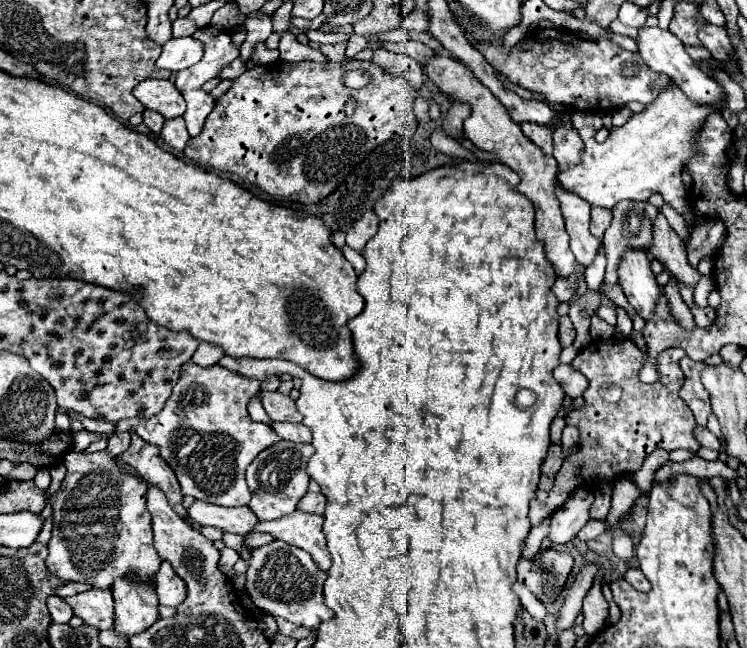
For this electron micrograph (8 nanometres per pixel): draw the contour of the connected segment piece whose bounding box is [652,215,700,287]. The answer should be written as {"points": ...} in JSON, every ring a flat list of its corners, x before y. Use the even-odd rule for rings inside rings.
{"points":[[658,215,656,225,654,225,652,253,656,259,664,259,664,265,676,279,680,279,680,283,688,287,694,287,698,283,700,273,688,263,686,245,678,237,678,233,668,225,664,215]]}

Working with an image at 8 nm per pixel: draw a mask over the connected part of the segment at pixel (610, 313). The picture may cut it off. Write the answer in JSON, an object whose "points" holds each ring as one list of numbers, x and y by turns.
{"points":[[606,295,600,297,600,307,596,309,596,315,606,321,608,325,614,325,616,323,616,303,610,301]]}

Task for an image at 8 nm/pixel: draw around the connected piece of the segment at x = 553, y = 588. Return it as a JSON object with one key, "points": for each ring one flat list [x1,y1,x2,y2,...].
{"points":[[546,549,538,555,542,559,542,569,534,569,532,561,520,559,518,563,518,581,528,585,528,589,542,601,554,601,572,569,572,555,570,553,558,553,554,549]]}

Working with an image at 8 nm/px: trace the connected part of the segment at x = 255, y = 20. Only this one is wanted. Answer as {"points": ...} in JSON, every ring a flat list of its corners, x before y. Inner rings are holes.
{"points":[[250,15,244,23,246,27,246,39,244,43,240,45,240,59,242,61,248,61,254,47,262,41,266,41,270,35,272,35,272,21,268,15]]}

